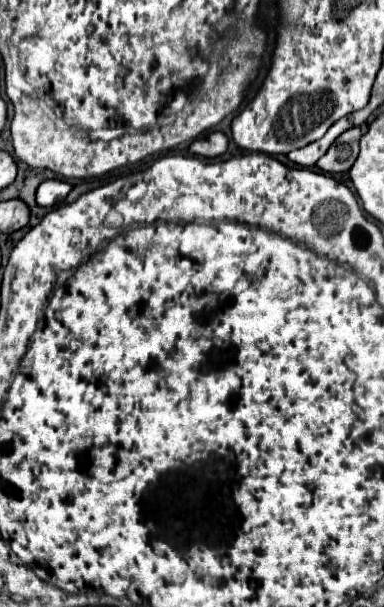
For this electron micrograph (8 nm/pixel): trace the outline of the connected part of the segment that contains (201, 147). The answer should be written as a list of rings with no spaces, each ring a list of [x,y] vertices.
[[[210,132],[198,140],[194,140],[190,144],[190,152],[196,156],[206,156],[206,158],[214,158],[224,154],[228,148],[228,138],[222,132]]]

